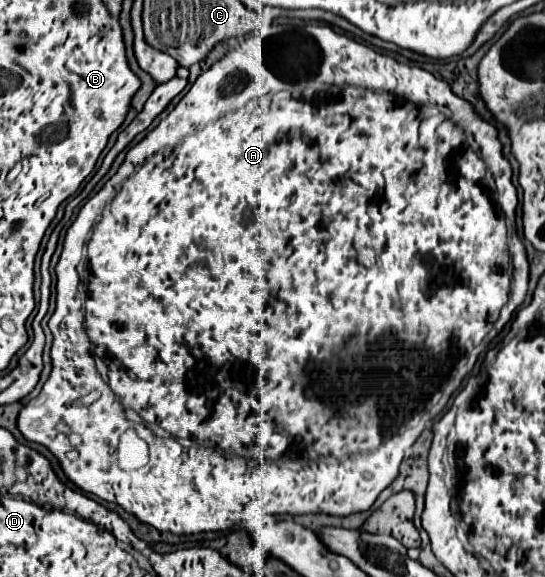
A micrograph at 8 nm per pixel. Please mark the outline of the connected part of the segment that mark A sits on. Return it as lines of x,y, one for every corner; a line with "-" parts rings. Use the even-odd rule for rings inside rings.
276,25
276,31
266,41
252,33
252,37
248,37
240,47
228,51
220,61
200,73
192,89
180,99
174,111
128,151
126,161
117,173
86,202
67,230
63,251
55,267
58,295
56,311
50,319
53,335
50,351
52,373
40,395
20,411
20,433
26,441
44,445
60,461
64,475
76,487
104,501
118,503
146,525
152,525
158,531
170,531
174,535
226,531
232,525
244,521
250,513
326,513
344,517
368,511
376,497
396,479
406,449
410,449
412,443
420,437
424,425
446,407
450,395
460,387
466,373
472,371
476,361
468,359
468,355
488,335
498,319
502,305
506,301
524,301
526,297
526,249
522,245
522,251
516,253
516,247
510,245
512,241
508,241
506,215
500,211
500,207
496,211
494,189
488,175
490,171
494,177
498,177
498,205
518,203
516,187
512,181
508,183
508,177
512,177
510,163
500,153
502,145
498,141
498,129
480,119
468,101
452,93
446,81
440,81
420,67
402,65
396,59
380,55
374,49
332,31
326,25
-
466,121
482,121
482,127
466,127
-
83,261
86,264
86,275
78,277
76,267
-
80,279
82,284
79,289
85,293
84,301
78,291
-
89,337
93,355
96,348
108,367
112,389
96,371
-
112,391
120,397
120,401
112,399
-
122,403
134,409
146,423
162,427
172,437
154,437
146,425
142,427
128,421
-
126,429
136,429
136,433
140,433
150,449
150,461
146,467
136,471
114,469
118,435
122,435
-
74,435
82,439
78,447
70,443

